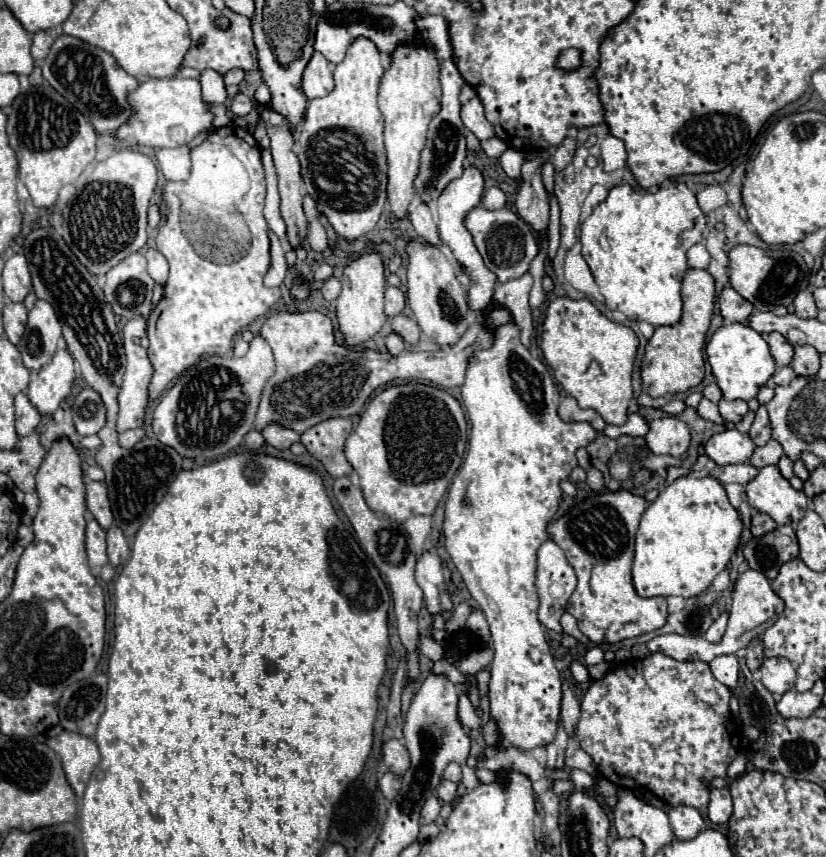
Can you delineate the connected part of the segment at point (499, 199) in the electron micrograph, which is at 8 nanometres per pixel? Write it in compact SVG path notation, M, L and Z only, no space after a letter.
M493 186L493 188L485 190L481 204L483 204L487 210L499 210L499 208L505 206L505 194L503 194L499 188Z

